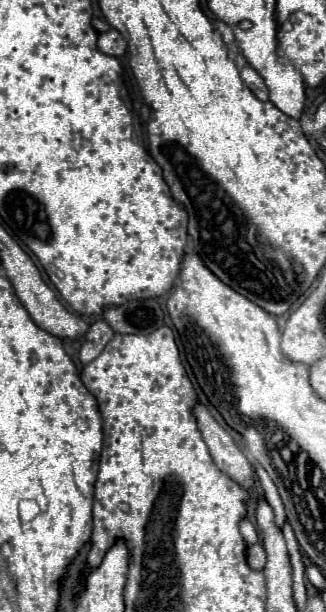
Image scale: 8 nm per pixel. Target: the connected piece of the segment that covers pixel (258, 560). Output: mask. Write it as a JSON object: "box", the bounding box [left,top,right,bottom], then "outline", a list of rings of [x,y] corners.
{"box":[248,543,264,569],"outline":[[[260,543],[248,547],[248,565],[252,569],[264,569],[264,547]]]}

